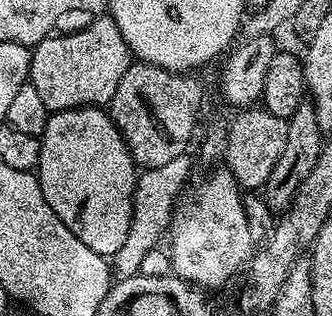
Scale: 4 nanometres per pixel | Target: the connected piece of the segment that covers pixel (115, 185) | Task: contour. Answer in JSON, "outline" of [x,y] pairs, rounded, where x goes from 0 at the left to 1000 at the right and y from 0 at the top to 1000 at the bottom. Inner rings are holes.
{"outline":[[[295,335],[166,354],[139,389],[120,440],[127,472],[108,554],[145,652],[157,652],[193,715],[205,715],[205,728],[217,728],[217,741],[229,741],[229,753],[265,778],[265,791],[289,791],[289,804],[340,816],[349,791],[361,791],[361,778],[373,778],[386,756],[410,566],[410,522],[343,377],[328,351]]]}

